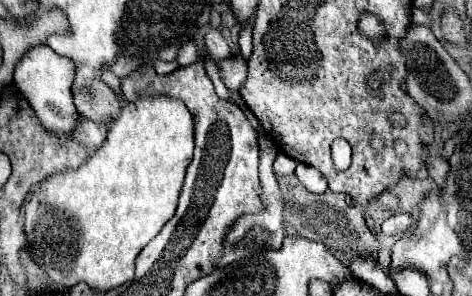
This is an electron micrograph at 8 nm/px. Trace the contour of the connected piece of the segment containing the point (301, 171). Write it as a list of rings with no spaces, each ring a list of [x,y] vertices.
[[[298,164],[298,166],[296,166],[296,176],[298,176],[298,180],[300,180],[308,190],[312,190],[312,192],[316,192],[316,194],[322,194],[322,192],[328,188],[324,176],[322,176],[316,168],[312,168],[312,166],[308,166],[308,164]]]

